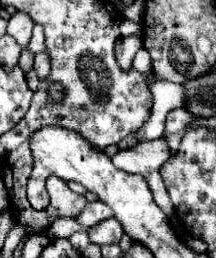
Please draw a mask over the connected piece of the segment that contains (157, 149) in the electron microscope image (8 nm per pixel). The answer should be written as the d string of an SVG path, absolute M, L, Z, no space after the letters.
M163 138L137 142L133 148L119 150L115 156L113 156L113 164L119 170L125 170L129 174L141 174L149 182L149 188L153 192L157 206L165 212L165 216L167 214L173 216L175 210L159 174L161 164L167 160L167 142Z

